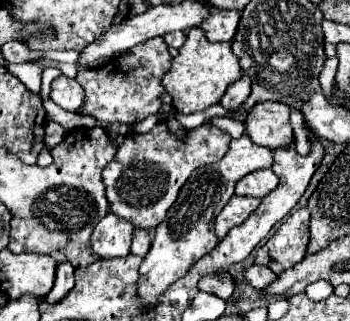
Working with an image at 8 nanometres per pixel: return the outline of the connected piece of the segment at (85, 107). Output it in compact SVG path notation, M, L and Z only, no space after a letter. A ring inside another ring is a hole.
M162 37L148 39L134 49L130 49L126 55L116 57L116 61L108 61L106 65L98 69L78 71L76 81L84 87L86 99L77 113L92 115L100 123L128 123L134 125L148 115L156 113L162 107L160 97L166 93L162 85L162 77L168 73L172 65L172 57L168 53L168 45Z

